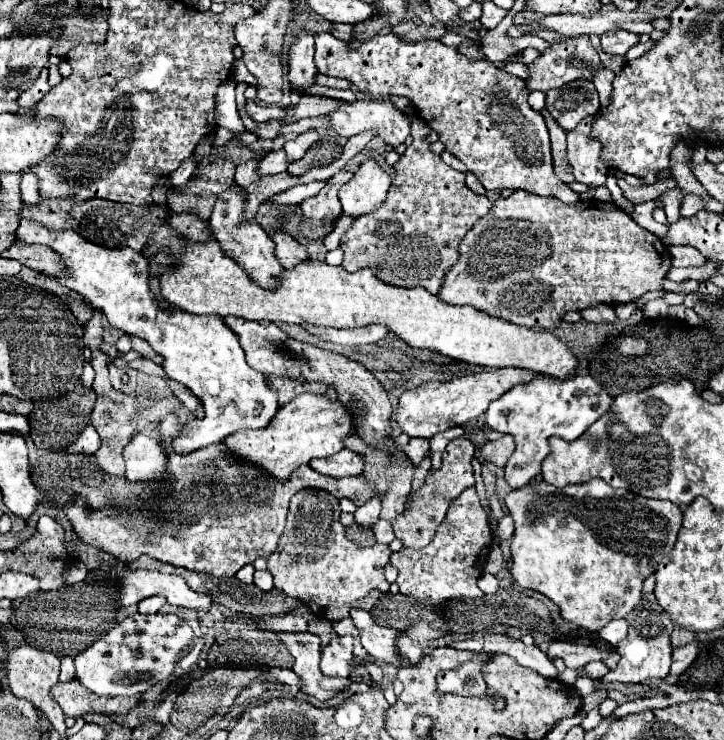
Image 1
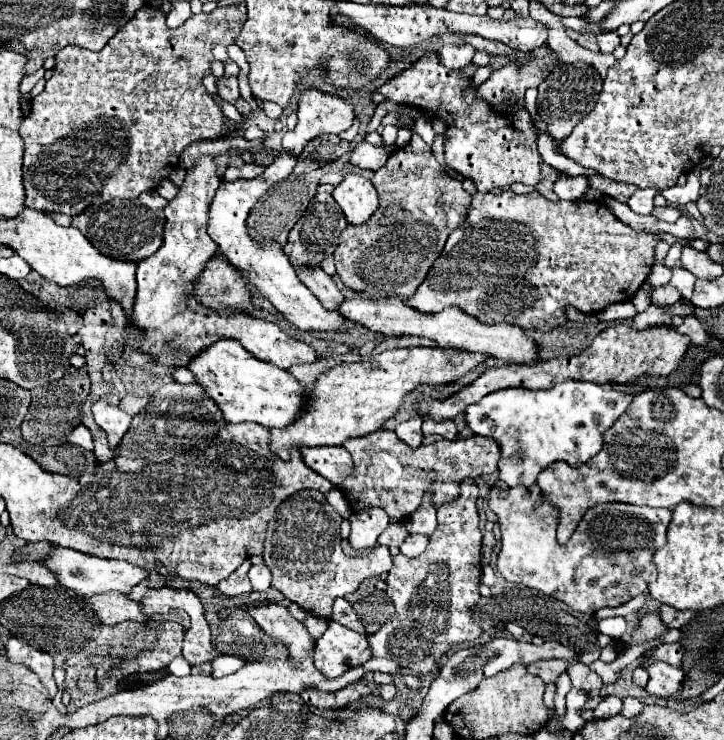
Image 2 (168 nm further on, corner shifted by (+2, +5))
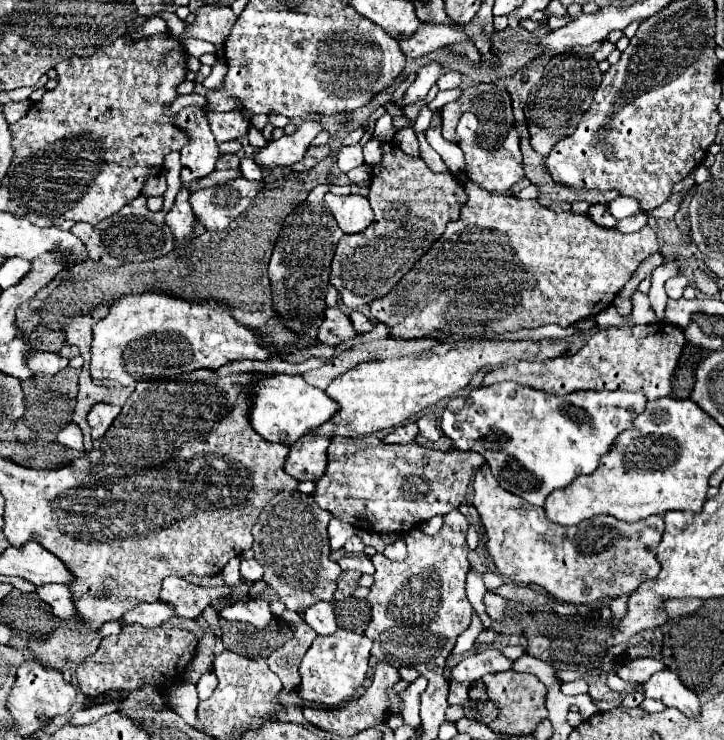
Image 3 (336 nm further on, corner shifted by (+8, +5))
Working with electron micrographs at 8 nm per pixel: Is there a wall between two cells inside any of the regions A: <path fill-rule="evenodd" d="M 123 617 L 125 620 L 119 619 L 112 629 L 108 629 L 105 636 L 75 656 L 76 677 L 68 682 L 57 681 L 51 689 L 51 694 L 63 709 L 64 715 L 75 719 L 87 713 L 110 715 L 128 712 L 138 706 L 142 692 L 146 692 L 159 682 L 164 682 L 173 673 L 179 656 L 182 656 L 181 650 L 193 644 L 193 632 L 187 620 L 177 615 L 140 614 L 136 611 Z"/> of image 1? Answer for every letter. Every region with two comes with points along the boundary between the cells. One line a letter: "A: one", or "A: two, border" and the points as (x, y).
A: two, border (76, 676), (83, 685), (98, 695), (133, 695), (138, 697)

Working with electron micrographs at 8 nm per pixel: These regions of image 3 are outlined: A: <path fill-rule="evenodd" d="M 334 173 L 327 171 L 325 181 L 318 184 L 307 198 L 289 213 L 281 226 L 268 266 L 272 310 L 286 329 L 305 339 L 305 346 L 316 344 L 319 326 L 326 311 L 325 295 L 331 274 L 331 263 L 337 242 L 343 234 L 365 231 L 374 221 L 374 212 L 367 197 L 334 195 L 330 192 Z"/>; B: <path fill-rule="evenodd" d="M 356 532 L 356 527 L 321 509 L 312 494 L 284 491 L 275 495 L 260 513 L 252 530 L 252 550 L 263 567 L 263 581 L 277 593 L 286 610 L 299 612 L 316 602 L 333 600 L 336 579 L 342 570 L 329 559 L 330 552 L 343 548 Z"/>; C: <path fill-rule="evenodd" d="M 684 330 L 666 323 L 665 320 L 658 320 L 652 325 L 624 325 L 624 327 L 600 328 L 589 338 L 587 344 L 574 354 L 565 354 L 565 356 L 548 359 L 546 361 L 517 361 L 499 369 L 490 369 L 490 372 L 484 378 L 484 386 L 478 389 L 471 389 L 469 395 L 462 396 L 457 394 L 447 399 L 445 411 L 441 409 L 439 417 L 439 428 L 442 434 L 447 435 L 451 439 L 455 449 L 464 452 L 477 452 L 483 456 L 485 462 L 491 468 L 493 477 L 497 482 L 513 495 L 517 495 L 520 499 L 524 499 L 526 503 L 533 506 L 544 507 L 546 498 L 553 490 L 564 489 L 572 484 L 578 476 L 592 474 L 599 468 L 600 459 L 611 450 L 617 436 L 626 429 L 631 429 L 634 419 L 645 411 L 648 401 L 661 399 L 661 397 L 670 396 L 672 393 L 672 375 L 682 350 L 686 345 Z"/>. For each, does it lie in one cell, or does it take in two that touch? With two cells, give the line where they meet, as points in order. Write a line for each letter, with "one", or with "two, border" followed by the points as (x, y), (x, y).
A: two, border (330, 192), (324, 196), (323, 200), (328, 206), (336, 225), (343, 233)
B: two, border (332, 517), (328, 521), (326, 529), (330, 551)
C: two, border (484, 386), (494, 382), (511, 381), (559, 395), (578, 390), (640, 390), (648, 400)

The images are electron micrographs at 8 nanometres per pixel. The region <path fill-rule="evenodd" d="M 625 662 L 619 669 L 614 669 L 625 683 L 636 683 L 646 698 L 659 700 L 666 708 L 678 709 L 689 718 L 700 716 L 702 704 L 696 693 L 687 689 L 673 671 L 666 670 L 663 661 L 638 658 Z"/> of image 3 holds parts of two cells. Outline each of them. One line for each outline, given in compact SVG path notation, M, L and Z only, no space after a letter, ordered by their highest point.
M653 658L627 659L625 662L625 665L621 665L619 669L615 667L616 674L625 683L636 683L640 687L657 671L666 670L666 664L663 661Z
M671 670L657 671L641 686L646 698L659 700L665 704L666 708L674 708L684 713L689 718L700 716L702 704L699 702L696 693L692 689L687 689L680 677Z

